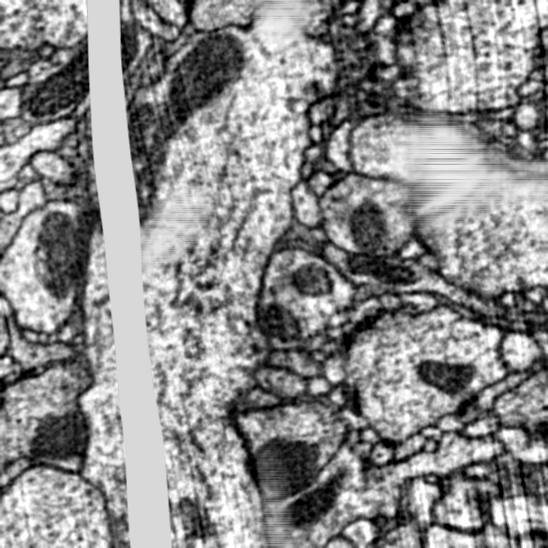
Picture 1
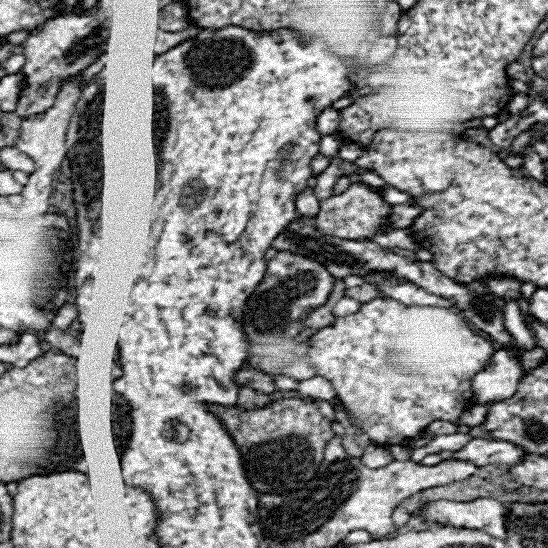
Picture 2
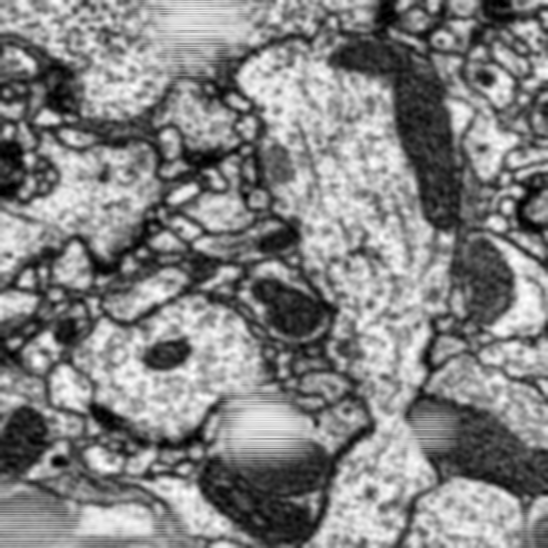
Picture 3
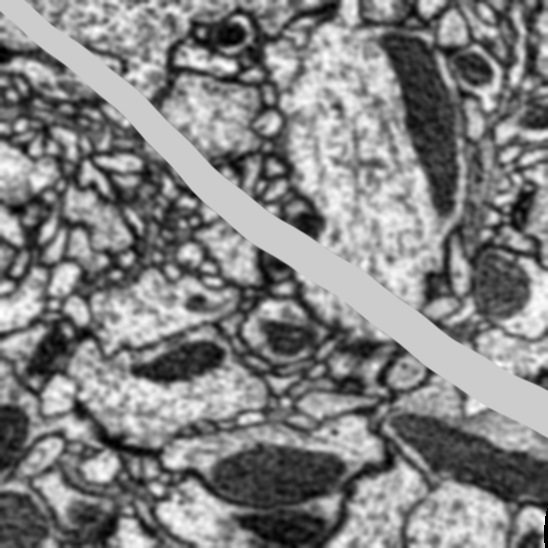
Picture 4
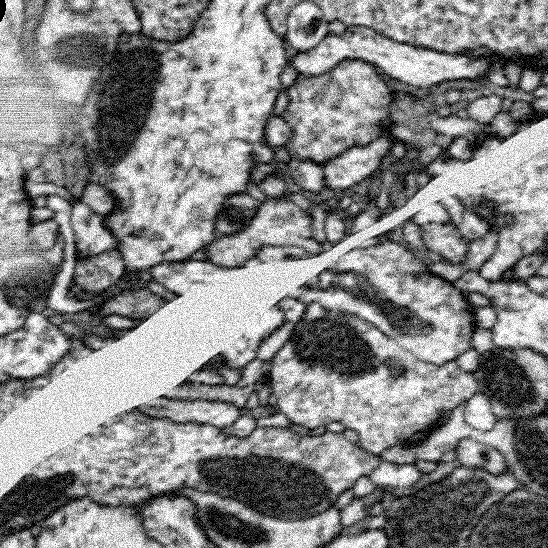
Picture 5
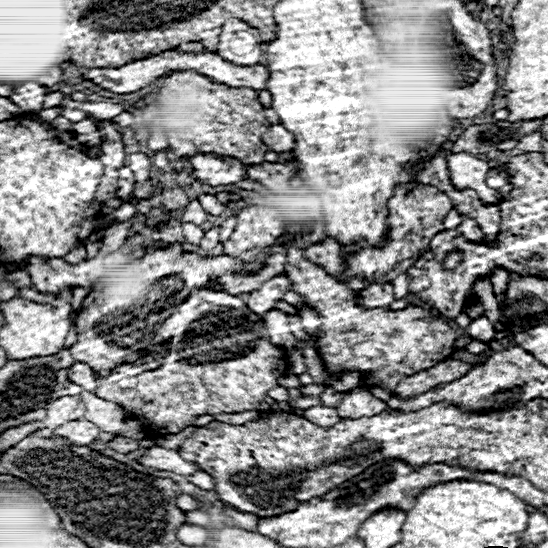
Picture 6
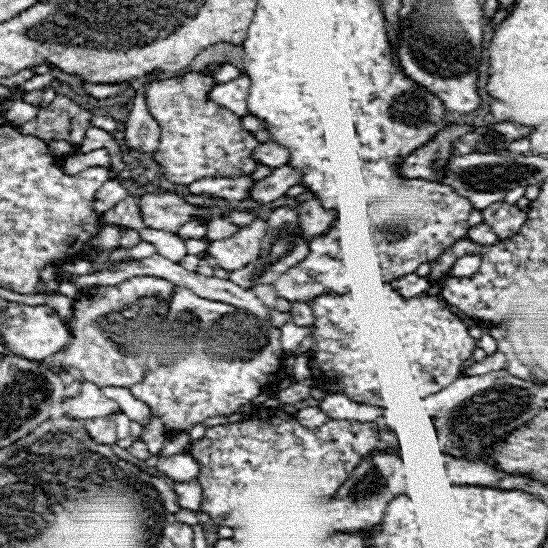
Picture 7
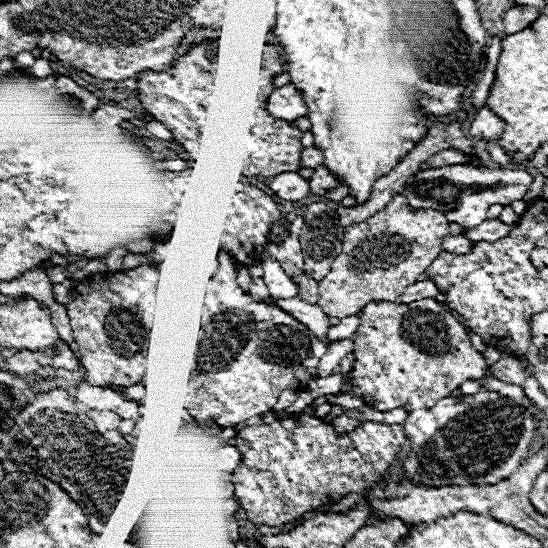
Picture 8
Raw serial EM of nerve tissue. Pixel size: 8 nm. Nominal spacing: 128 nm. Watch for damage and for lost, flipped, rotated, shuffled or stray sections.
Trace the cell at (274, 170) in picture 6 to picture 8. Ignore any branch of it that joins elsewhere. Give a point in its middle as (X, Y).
(321, 181)

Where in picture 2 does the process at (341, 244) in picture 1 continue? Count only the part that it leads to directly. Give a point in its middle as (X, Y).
(354, 215)

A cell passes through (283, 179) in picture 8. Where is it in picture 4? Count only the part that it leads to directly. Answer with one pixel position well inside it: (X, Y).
(123, 163)

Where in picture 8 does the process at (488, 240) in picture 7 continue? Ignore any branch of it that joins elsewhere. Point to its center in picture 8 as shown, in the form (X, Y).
(459, 244)

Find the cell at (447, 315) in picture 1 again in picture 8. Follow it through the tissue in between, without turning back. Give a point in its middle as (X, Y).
(242, 360)

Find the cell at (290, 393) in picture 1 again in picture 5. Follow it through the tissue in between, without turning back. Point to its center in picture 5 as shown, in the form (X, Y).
(202, 412)

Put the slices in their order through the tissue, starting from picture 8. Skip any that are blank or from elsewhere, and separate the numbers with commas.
8, 7, 6, 5, 4, 3, 2, 1

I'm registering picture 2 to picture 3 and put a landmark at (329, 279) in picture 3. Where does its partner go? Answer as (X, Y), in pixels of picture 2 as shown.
(231, 279)

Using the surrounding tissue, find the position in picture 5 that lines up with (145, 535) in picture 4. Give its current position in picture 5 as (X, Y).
(380, 541)

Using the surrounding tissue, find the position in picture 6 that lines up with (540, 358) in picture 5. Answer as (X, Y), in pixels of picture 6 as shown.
(10, 356)

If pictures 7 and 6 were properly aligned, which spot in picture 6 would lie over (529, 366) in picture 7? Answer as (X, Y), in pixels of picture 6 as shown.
(525, 364)

